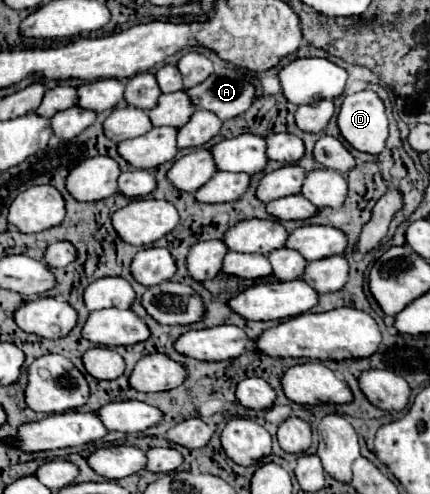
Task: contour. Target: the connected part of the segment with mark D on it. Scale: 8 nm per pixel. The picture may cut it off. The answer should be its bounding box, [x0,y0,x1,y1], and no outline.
[338,90,388,154]

